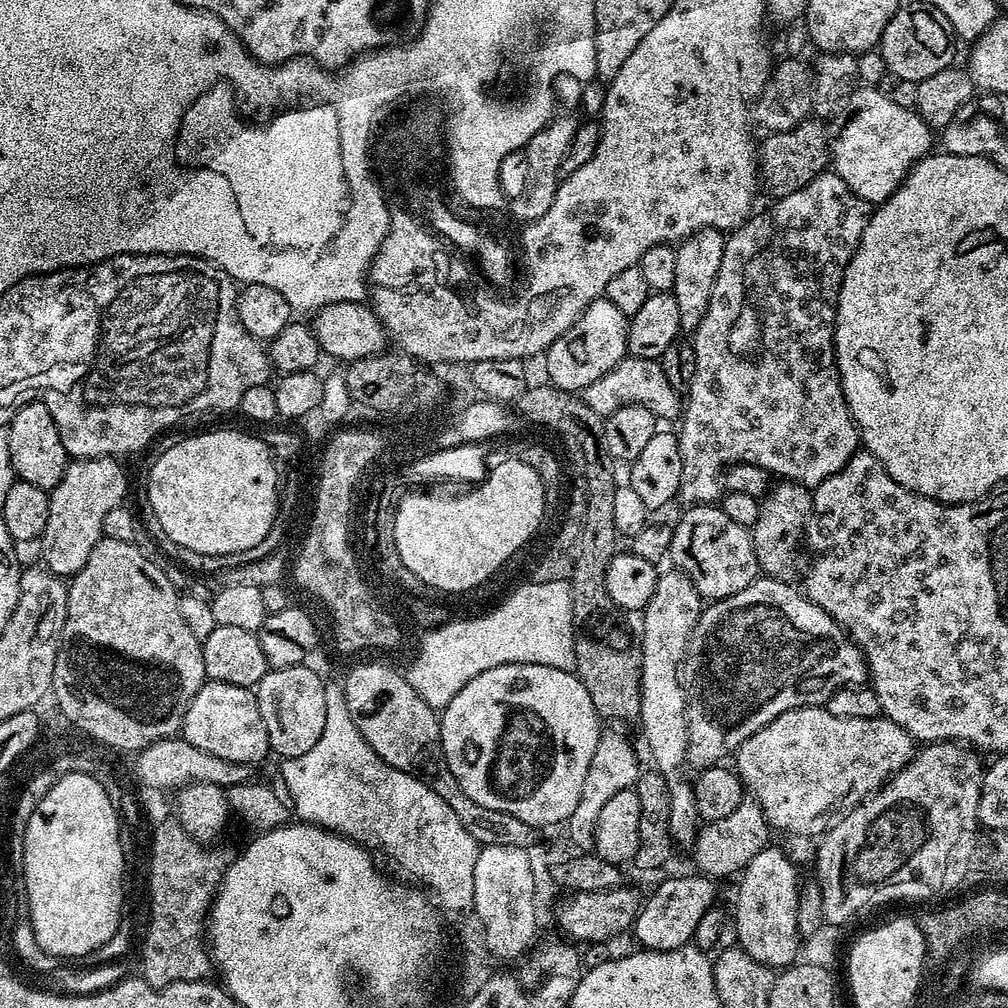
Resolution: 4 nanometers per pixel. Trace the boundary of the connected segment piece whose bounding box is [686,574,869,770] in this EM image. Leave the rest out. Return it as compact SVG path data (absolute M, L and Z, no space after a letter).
M767 574L761 575L753 580L750 586L746 586L746 590L738 590L738 594L734 594L725 600L718 600L709 603L703 609L698 618L698 622L692 631L692 642L690 645L691 655L696 655L696 665L692 668L692 677L687 677L686 688L688 698L688 764L693 769L710 768L719 765L721 762L733 755L742 742L746 742L746 738L750 738L758 730L762 730L762 726L766 726L770 722L774 722L774 718L778 718L778 714L782 714L786 710L794 710L795 708L810 708L813 706L827 705L828 700L840 688L849 686L860 686L869 679L868 661L865 660L860 647L849 638L844 629L841 628L839 622L834 618L830 618L830 614L826 614L826 610L822 610L813 600L808 599L799 587L791 588L788 580L778 580Z

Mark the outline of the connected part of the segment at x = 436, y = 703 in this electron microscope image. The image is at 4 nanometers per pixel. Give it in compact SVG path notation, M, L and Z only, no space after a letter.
M555 580L554 582L527 582L521 586L517 592L512 592L508 596L505 604L497 606L493 612L488 612L485 616L476 616L473 620L457 620L452 618L448 623L425 631L424 641L420 644L420 653L416 656L416 661L412 664L412 669L407 669L406 675L408 681L414 686L414 690L423 698L431 708L442 710L454 698L454 694L458 694L458 690L462 690L462 686L466 686L466 682L470 682L474 678L478 678L478 674L482 674L491 668L497 668L503 664L541 664L542 666L550 666L558 670L572 670L576 666L576 637L574 635L574 621L572 619L572 585L568 580Z

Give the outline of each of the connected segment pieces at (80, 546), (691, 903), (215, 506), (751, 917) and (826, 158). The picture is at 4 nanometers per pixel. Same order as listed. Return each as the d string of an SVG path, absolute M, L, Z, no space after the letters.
M103 456L102 458L76 458L69 463L62 482L51 489L50 518L46 518L46 530L42 537L44 544L43 563L55 576L71 578L86 566L90 550L104 536L102 521L110 510L125 503L124 495L128 492L128 476L119 459Z
M703 874L696 876L676 876L673 880L664 880L656 888L656 893L652 897L643 901L640 913L636 916L634 933L641 949L649 952L678 952L681 948L687 948L693 943L696 935L696 927L702 918L717 903L716 884L713 877Z
M204 432L201 436L192 436L189 440L180 440L177 444L172 444L156 461L152 464L152 469L148 472L148 488L146 494L150 498L150 506L154 506L154 514L158 522L162 522L162 530L178 542L186 550L194 550L198 554L234 554L242 550L250 550L250 546L258 546L262 538L268 536L277 513L277 504L281 498L281 493L276 490L276 464L274 453L263 439L256 436L247 436L244 432Z
M775 846L764 848L744 867L739 880L735 943L746 954L750 954L750 958L773 970L783 970L797 963L796 951L802 943L798 930L798 902L802 881L796 877L796 868L791 858Z
M807 118L794 128L783 131L774 132L764 137L758 148L758 167L760 170L761 181L765 185L772 187L773 197L779 198L786 194L794 194L794 190L802 190L802 186L806 186L810 182L814 182L814 178L818 174L822 174L830 164L830 132L824 129L824 124L815 118Z

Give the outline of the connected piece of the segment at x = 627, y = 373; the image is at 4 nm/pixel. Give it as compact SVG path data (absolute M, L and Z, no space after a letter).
M630 355L620 360L618 366L614 366L614 370L602 374L602 378L597 378L595 382L590 382L590 386L584 388L582 399L586 402L586 406L590 406L590 410L594 410L594 414L603 417L614 414L614 410L622 410L622 406L631 404L646 406L661 421L672 419L675 421L682 412L681 393L670 386L660 361Z

